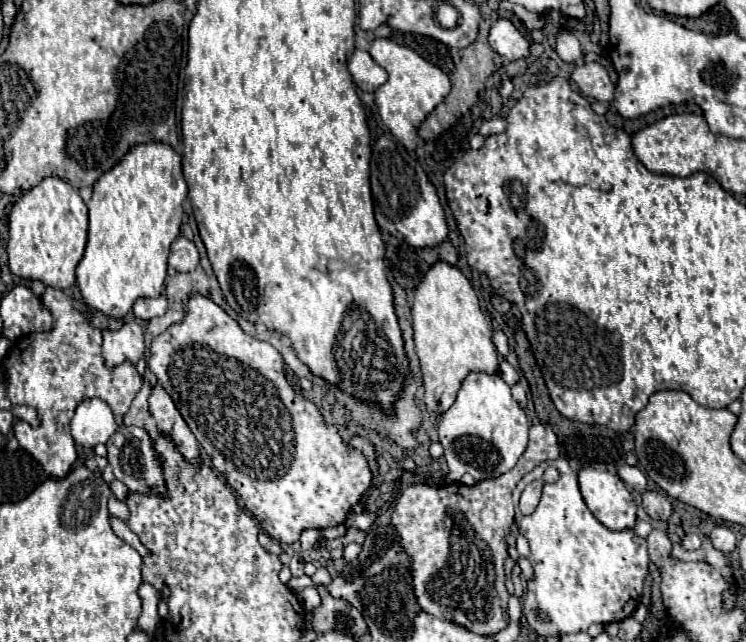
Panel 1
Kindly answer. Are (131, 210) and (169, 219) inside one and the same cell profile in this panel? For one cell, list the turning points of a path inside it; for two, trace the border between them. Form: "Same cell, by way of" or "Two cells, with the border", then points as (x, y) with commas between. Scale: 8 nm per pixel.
Same cell, by way of (155, 232)

